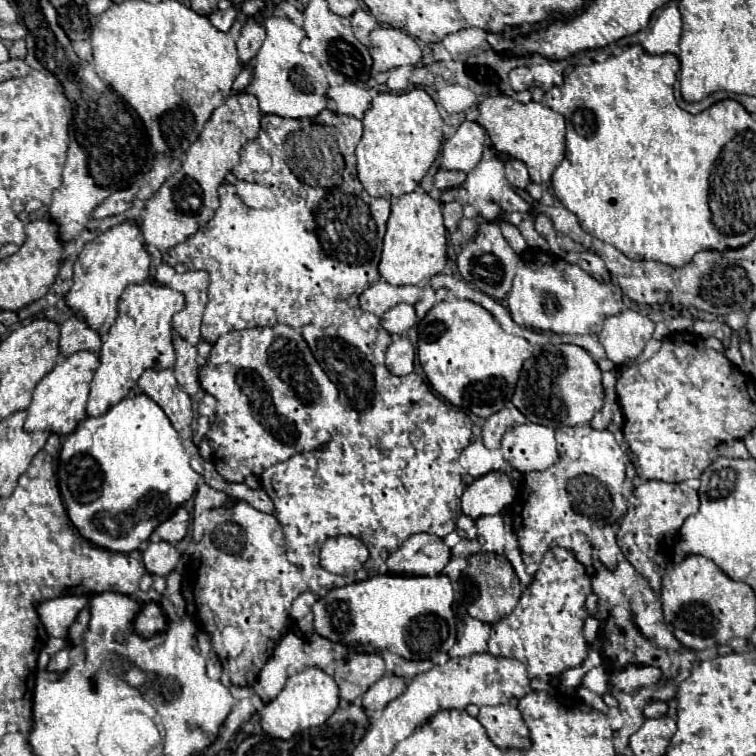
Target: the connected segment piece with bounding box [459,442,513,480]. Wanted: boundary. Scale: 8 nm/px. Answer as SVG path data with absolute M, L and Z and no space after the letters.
M473 442L471 446L467 446L461 452L459 462L465 468L465 472L475 480L485 476L485 474L491 474L491 472L507 474L507 476L513 474L513 470L503 460L501 452L499 450L487 450L481 446L481 442Z

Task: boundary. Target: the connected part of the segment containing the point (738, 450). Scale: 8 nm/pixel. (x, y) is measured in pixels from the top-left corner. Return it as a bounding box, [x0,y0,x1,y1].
[719,440,749,458]

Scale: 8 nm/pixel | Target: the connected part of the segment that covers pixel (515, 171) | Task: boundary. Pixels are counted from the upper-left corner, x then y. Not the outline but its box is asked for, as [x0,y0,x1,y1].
[505,160,529,188]

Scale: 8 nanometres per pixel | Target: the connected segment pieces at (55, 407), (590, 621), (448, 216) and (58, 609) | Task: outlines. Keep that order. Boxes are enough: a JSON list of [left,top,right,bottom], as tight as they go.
[[23,352,99,434],[584,616,601,645],[441,202,463,232],[37,596,67,638]]

